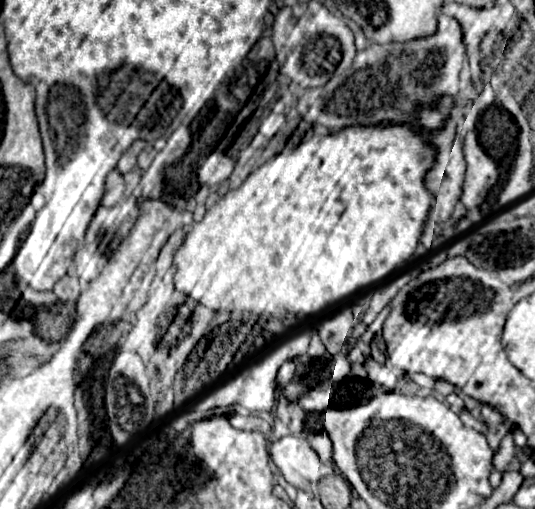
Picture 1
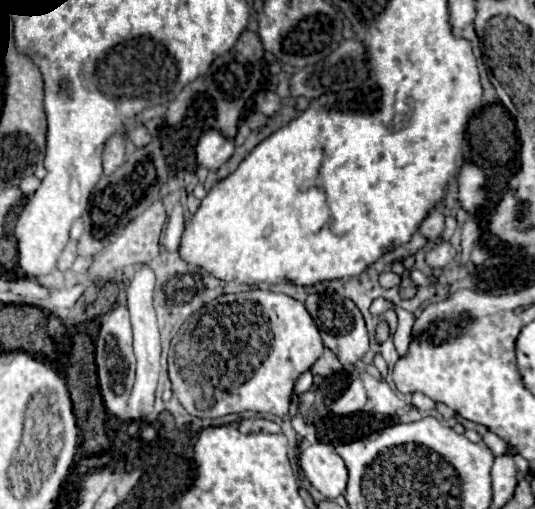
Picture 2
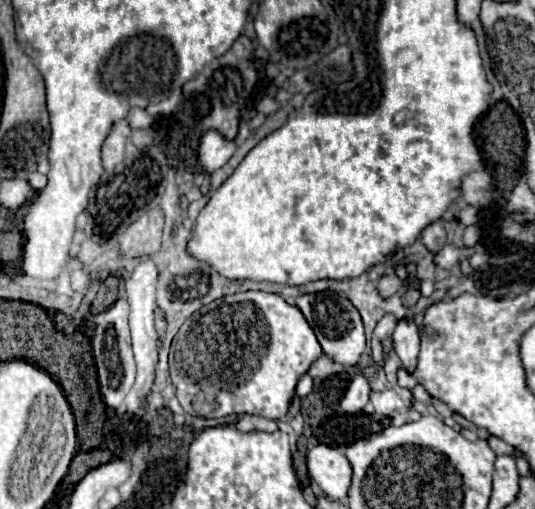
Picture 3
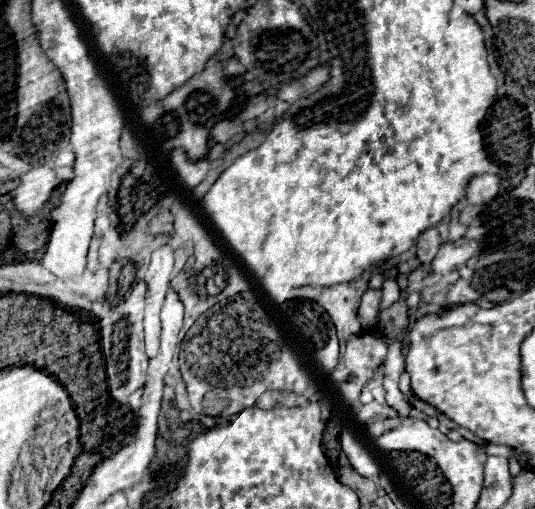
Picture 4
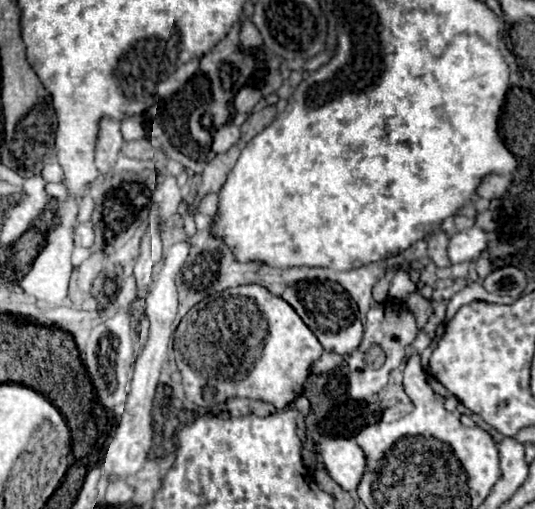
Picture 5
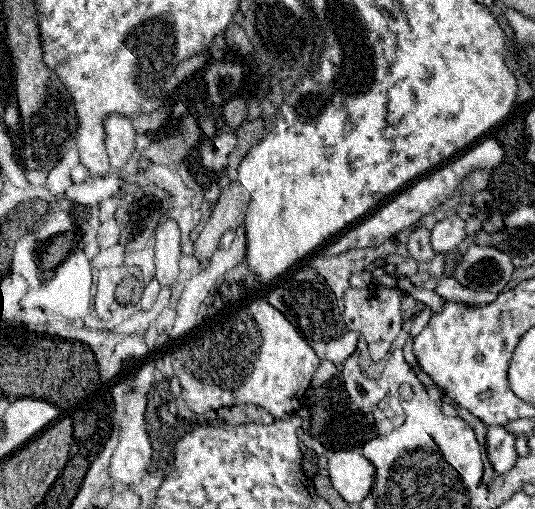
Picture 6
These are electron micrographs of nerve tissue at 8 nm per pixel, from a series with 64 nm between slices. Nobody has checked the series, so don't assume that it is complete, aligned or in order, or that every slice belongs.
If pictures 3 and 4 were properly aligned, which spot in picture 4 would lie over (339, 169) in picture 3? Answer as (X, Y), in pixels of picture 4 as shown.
(326, 182)

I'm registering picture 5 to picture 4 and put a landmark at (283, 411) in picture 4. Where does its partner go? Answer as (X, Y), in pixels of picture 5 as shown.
(258, 422)

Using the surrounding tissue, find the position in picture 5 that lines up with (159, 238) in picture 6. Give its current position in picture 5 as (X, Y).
(141, 228)

